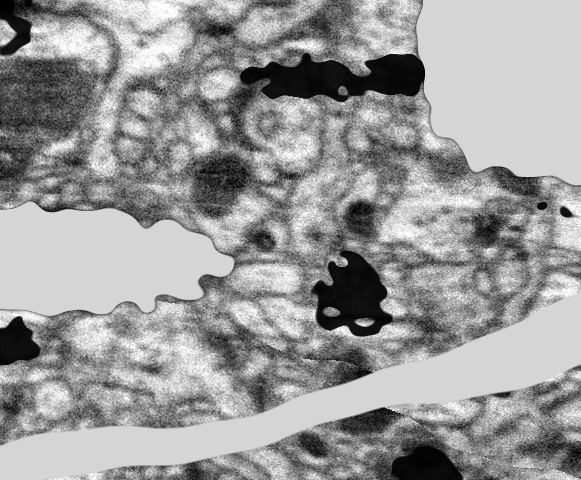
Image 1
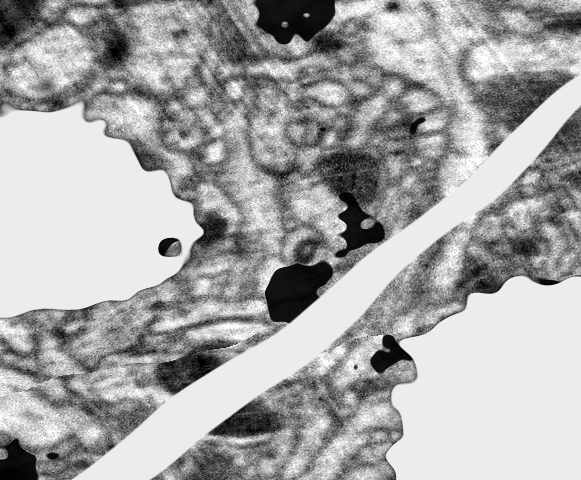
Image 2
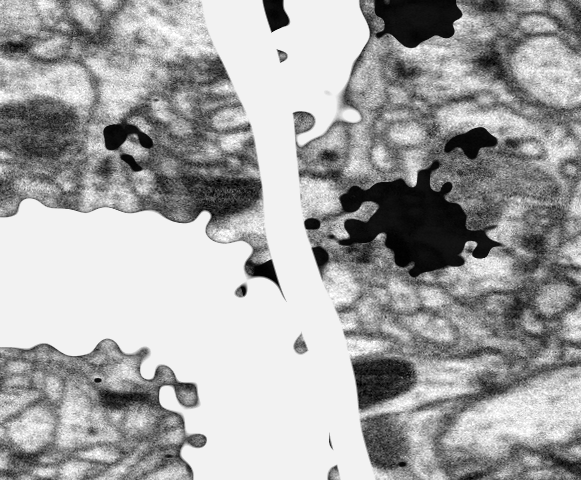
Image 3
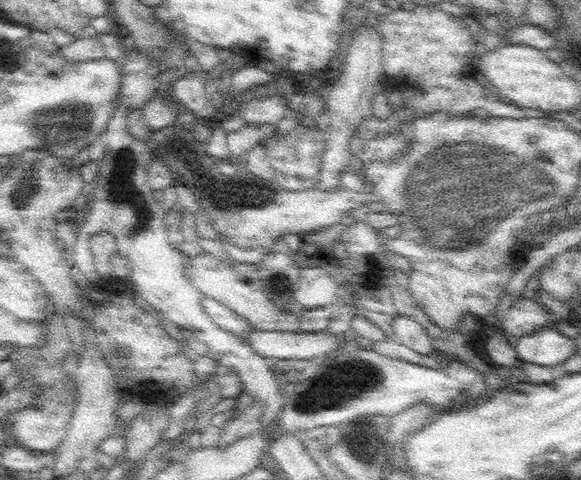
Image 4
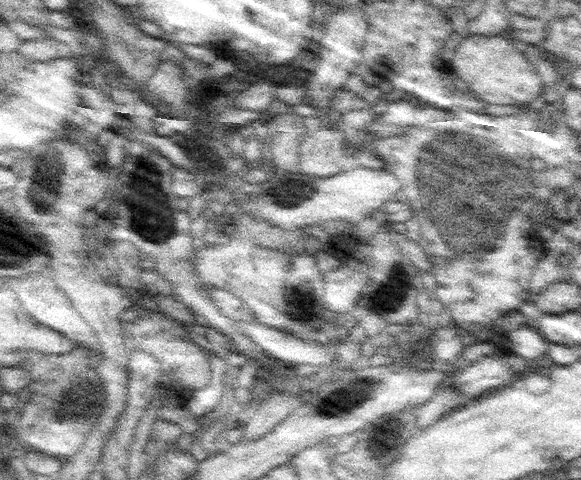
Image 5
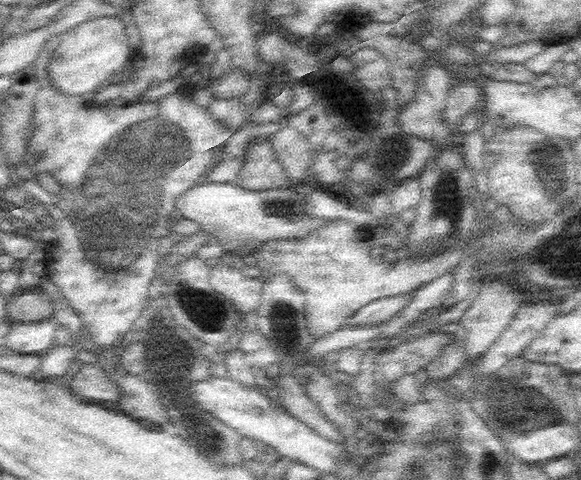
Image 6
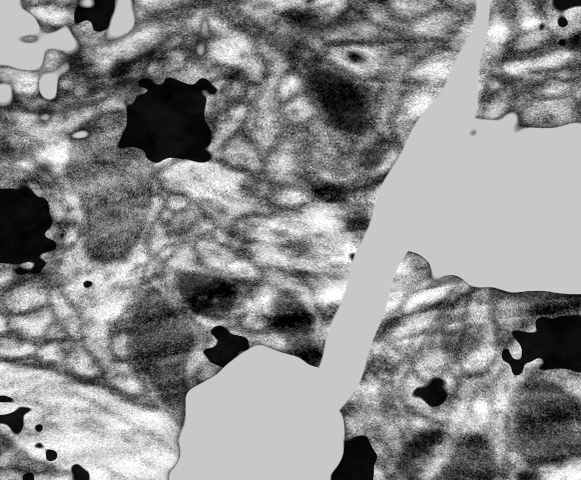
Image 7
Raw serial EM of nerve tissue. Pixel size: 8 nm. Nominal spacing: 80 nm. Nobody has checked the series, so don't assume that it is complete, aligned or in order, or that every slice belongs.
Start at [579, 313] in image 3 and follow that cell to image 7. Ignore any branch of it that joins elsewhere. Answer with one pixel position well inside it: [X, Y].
[31, 326]

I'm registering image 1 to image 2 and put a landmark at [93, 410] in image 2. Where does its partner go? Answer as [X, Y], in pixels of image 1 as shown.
[449, 430]

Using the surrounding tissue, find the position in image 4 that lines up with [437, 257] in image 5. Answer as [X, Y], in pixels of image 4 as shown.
[413, 259]

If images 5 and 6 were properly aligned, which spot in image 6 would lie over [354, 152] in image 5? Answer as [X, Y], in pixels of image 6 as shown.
[223, 167]

